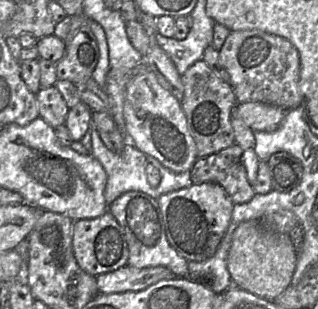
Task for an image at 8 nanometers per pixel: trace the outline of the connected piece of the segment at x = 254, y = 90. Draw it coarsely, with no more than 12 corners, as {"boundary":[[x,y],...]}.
{"boundary":[[230,31],[219,51],[238,103],[300,107],[287,39]]}

